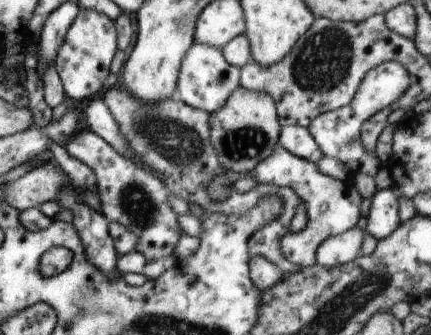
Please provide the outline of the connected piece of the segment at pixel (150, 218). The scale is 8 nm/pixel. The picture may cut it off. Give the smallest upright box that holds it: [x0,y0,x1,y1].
[65,128,183,262]

